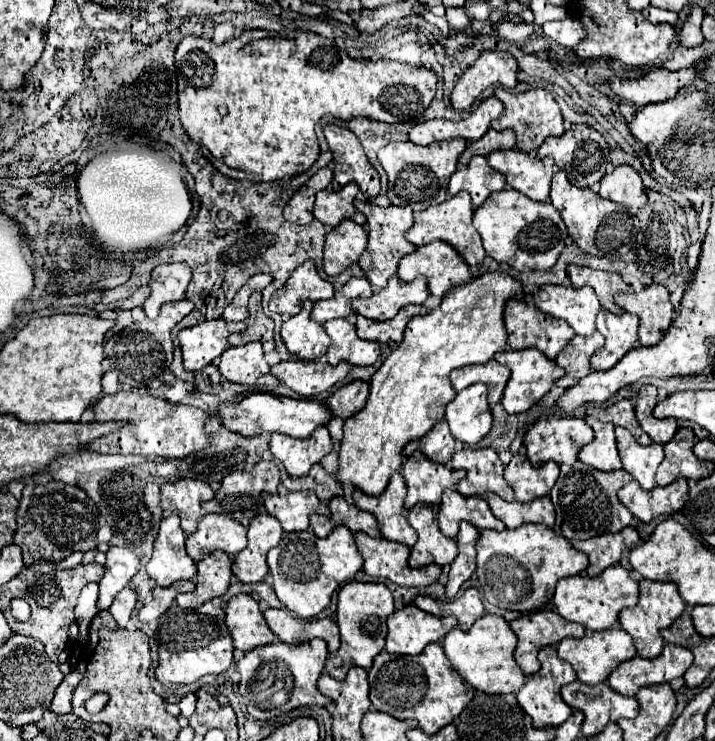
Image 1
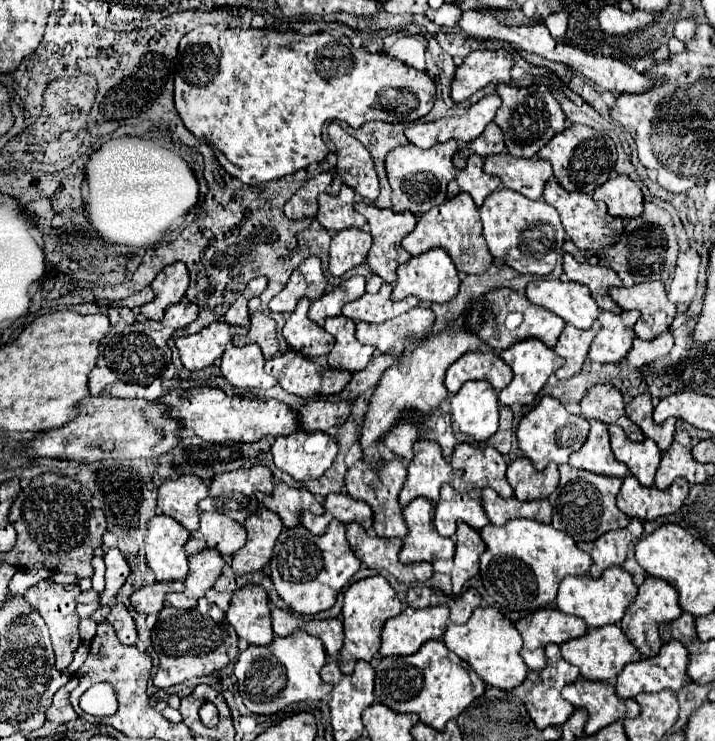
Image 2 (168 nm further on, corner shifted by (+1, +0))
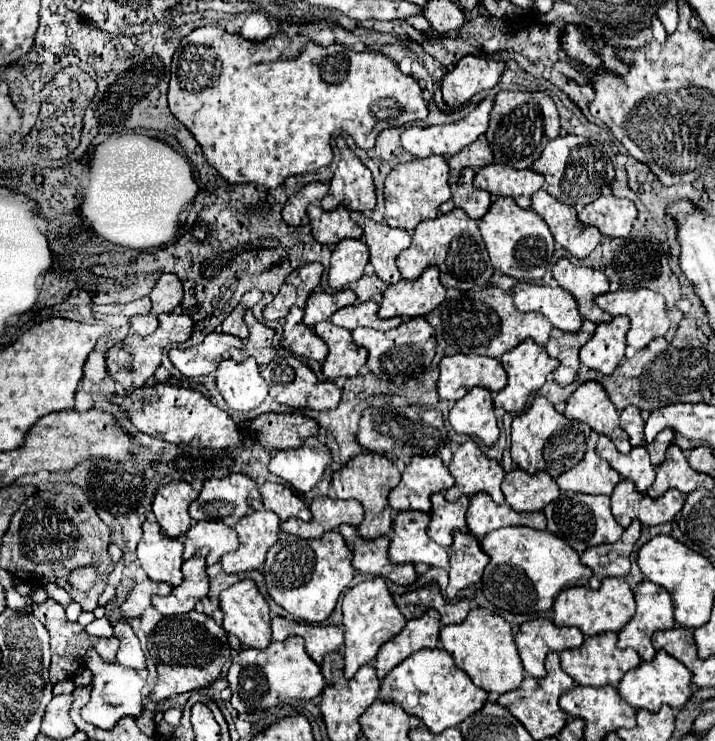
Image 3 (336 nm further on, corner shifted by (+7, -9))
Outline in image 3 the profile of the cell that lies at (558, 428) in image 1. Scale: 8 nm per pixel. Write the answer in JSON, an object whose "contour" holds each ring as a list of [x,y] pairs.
{"contour":[[[537,395],[531,407],[519,413],[511,423],[511,457],[517,467],[527,473],[547,471],[557,479],[563,471],[569,471],[583,459],[589,435],[591,427],[587,427],[587,423],[567,419],[565,415],[557,413],[545,397]]]}

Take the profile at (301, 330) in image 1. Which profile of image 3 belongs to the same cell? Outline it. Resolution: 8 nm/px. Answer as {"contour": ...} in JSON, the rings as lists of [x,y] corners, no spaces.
{"contour":[[[291,307],[289,315],[285,317],[281,345],[305,359],[323,361],[327,357],[327,345],[319,339],[319,335],[315,335],[315,331],[311,331],[311,327],[303,323],[303,309],[299,307]]]}

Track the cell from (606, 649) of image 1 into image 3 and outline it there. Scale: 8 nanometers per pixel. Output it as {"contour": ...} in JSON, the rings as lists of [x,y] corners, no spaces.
{"contour":[[[601,633],[595,637],[587,637],[581,647],[567,649],[561,653],[563,671],[567,671],[575,679],[575,683],[591,685],[591,687],[603,687],[603,685],[617,687],[621,677],[629,669],[635,669],[639,663],[641,663],[641,657],[637,655],[637,651],[617,647],[617,633]]]}

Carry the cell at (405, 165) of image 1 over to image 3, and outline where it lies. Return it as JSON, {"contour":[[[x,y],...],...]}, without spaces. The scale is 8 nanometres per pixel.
{"contour":[[[439,155],[427,159],[413,159],[391,171],[385,181],[385,223],[395,229],[413,231],[417,223],[425,219],[435,219],[439,205],[451,197],[449,191],[449,167]]]}

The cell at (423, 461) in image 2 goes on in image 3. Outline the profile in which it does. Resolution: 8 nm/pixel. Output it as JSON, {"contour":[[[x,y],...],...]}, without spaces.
{"contour":[[[415,455],[403,469],[401,483],[389,491],[389,505],[395,511],[431,511],[431,493],[443,493],[455,479],[435,455]]]}

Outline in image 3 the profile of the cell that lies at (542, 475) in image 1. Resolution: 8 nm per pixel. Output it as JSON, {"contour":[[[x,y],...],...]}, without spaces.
{"contour":[[[513,469],[503,479],[505,501],[515,511],[543,511],[547,503],[561,495],[555,479],[547,471],[537,471],[529,475],[523,469]]]}

